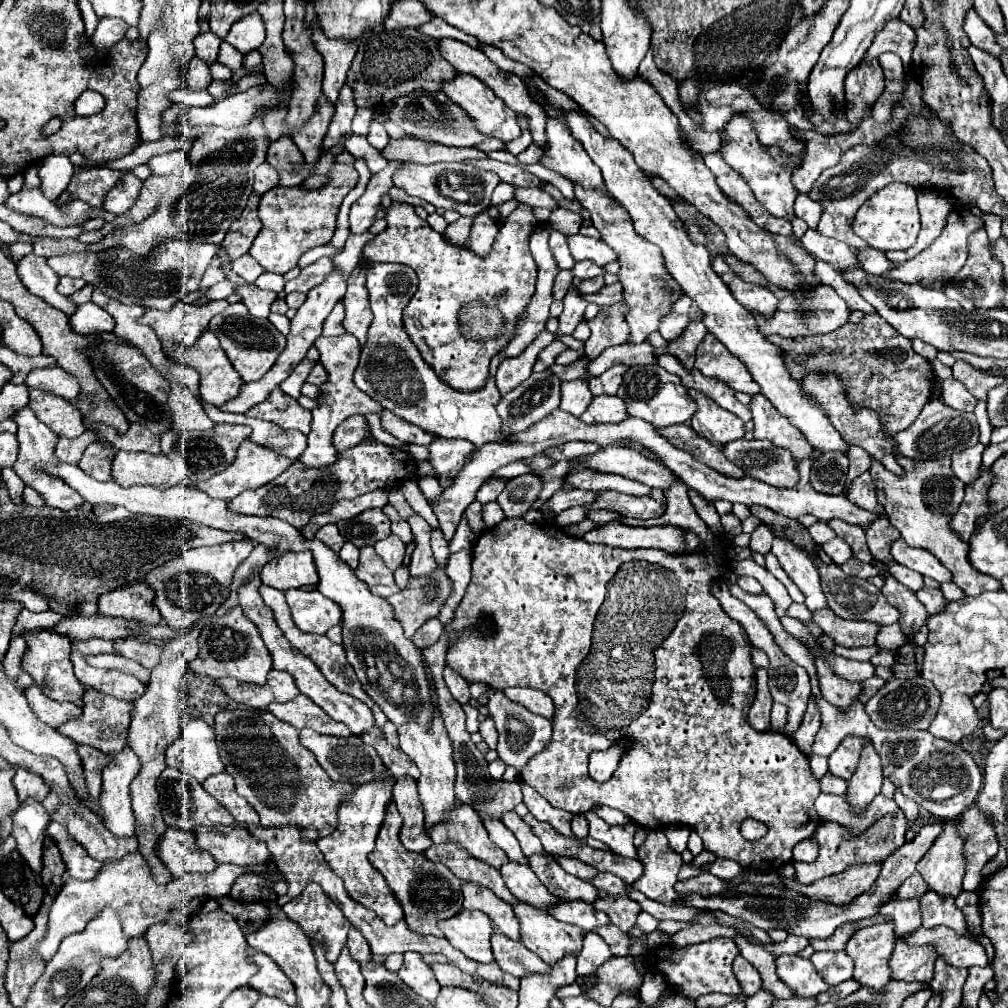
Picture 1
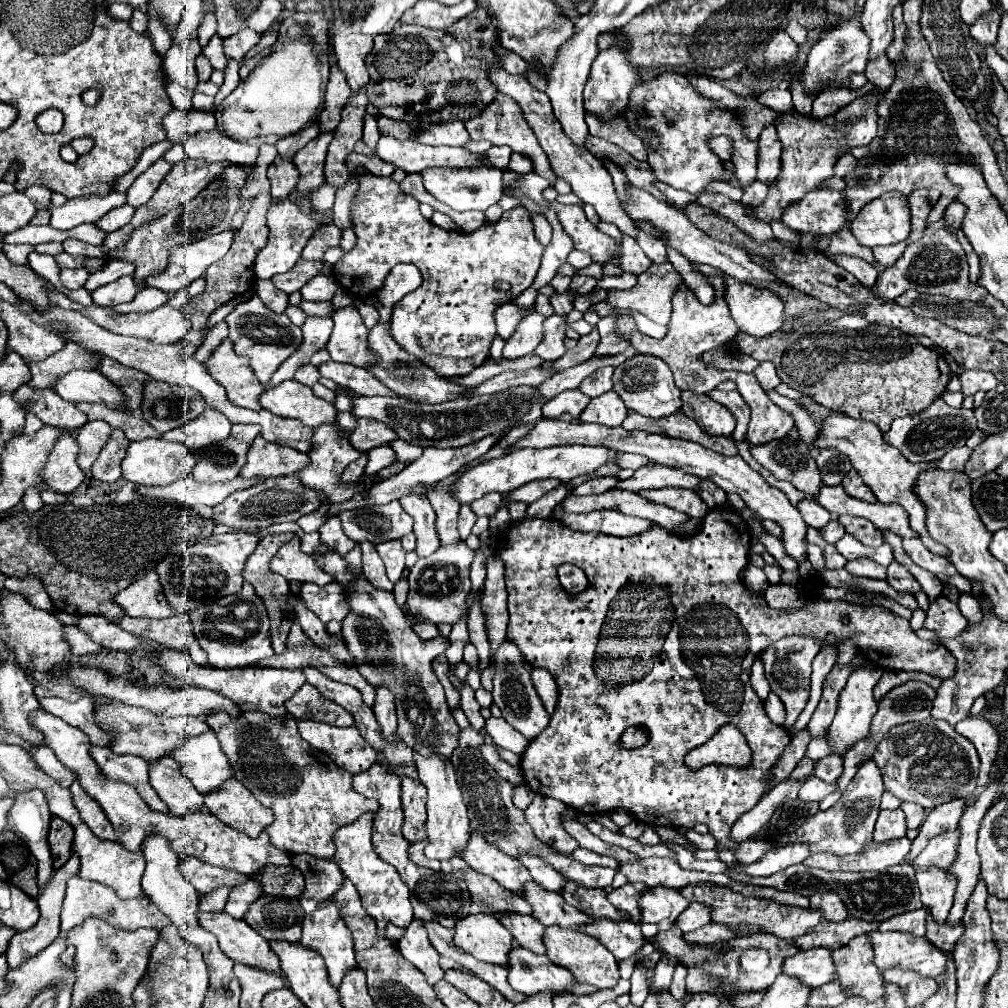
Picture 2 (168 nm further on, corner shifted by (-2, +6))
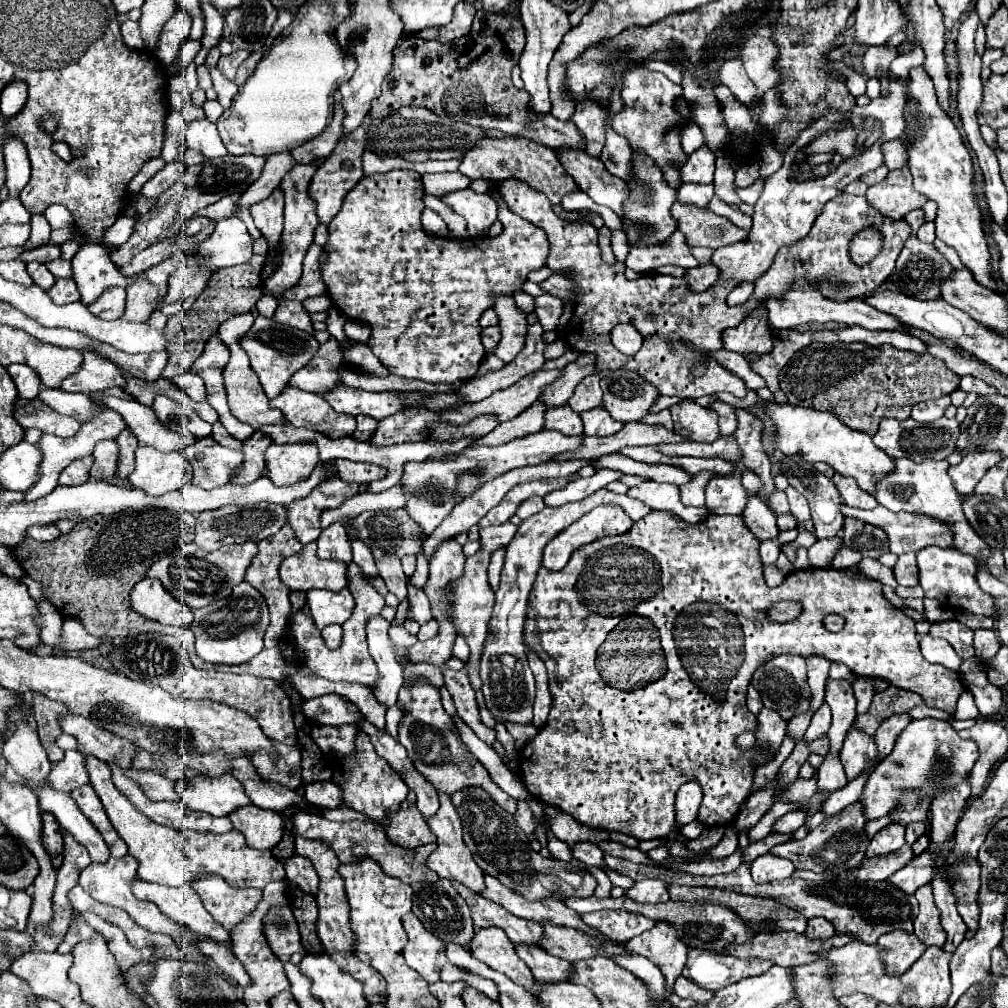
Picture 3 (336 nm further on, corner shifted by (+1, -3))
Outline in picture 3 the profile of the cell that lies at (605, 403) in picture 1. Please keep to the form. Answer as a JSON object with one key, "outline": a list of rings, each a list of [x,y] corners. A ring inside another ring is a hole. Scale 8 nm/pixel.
{"outline":[[[596,407],[592,411],[582,413],[582,423],[584,423],[584,435],[614,435],[622,429],[622,423],[612,419],[610,413],[604,407]]]}

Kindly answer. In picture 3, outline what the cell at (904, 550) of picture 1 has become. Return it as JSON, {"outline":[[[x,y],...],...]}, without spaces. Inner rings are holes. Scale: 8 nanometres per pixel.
{"outline":[[[924,547],[922,551],[916,553],[916,559],[918,559],[918,571],[920,571],[920,585],[926,597],[930,599],[934,597],[940,603],[946,603],[950,599],[952,609],[970,611],[974,615],[986,615],[986,617],[996,615],[992,597],[982,593],[976,583],[976,577],[974,577],[976,559],[972,559],[970,555],[960,555],[960,551],[940,549],[940,547]]]}

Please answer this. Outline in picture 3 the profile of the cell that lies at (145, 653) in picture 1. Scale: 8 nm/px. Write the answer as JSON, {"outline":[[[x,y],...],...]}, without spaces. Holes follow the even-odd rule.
{"outline":[[[66,619],[62,627],[62,635],[64,635],[64,649],[70,649],[70,651],[96,649],[104,643],[102,637],[90,635],[78,619]]]}

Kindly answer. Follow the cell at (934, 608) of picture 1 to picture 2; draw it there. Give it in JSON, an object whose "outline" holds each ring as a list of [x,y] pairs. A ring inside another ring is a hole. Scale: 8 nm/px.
{"outline":[[[945,596],[937,598],[931,602],[927,610],[927,620],[925,628],[937,632],[941,638],[957,638],[965,628],[967,628],[967,618],[959,612],[959,606]]]}

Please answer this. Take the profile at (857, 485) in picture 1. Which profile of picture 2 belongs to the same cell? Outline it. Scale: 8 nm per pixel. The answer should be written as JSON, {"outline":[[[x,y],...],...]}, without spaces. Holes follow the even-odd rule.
{"outline":[[[849,470],[841,484],[843,484],[843,488],[845,488],[845,492],[849,496],[859,498],[859,500],[867,500],[867,502],[877,502],[877,498],[871,492],[871,488],[865,486],[865,482],[861,482],[861,478],[859,478],[859,474],[855,470]]]}

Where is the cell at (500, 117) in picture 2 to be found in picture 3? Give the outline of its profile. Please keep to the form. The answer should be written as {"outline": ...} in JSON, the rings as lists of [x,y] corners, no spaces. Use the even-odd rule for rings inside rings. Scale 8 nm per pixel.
{"outline":[[[482,137],[472,149],[464,153],[460,173],[468,175],[470,179],[478,179],[478,177],[486,177],[494,181],[504,181],[508,177],[520,179],[520,181],[526,181],[536,191],[544,193],[550,199],[550,203],[560,203],[560,199],[566,193],[578,189],[572,177],[560,165],[556,151],[526,137],[524,139],[522,137]]]}

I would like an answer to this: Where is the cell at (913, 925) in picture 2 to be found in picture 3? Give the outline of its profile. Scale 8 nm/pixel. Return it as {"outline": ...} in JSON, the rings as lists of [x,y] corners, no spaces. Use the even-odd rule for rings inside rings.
{"outline":[[[892,931],[878,939],[878,945],[882,945],[886,951],[882,953],[886,967],[890,975],[902,975],[926,949],[920,939],[916,939],[914,933],[908,931]]]}

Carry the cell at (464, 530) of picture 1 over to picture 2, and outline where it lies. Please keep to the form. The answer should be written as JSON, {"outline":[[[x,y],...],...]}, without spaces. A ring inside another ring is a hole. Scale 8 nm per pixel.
{"outline":[[[465,542],[441,546],[433,556],[421,558],[409,574],[407,608],[413,614],[419,614],[433,624],[437,624],[439,618],[445,618],[445,622],[449,624],[455,624],[461,618],[465,618],[469,612],[469,604],[467,604],[467,598],[471,594],[469,570],[471,570],[473,558],[475,558],[475,552],[467,548]]]}

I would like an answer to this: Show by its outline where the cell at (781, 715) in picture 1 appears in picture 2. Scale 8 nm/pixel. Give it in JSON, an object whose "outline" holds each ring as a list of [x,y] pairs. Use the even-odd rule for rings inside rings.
{"outline":[[[771,692],[763,704],[765,704],[765,712],[771,718],[771,722],[783,726],[783,722],[785,722],[785,706],[783,706],[783,702]]]}

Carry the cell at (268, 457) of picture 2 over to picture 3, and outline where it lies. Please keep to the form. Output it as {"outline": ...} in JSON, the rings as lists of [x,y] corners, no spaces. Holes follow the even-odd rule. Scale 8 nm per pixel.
{"outline":[[[294,443],[292,447],[274,447],[270,445],[264,453],[264,477],[274,485],[292,485],[308,479],[318,461],[316,447],[308,443]]]}

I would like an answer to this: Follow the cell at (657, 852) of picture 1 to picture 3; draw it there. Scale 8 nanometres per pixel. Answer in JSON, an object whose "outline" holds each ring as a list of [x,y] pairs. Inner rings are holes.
{"outline":[[[656,921],[650,931],[630,939],[624,947],[648,957],[660,967],[668,981],[666,997],[669,997],[674,992],[674,981],[682,974],[686,963],[686,945],[680,943],[676,927],[666,921]]]}

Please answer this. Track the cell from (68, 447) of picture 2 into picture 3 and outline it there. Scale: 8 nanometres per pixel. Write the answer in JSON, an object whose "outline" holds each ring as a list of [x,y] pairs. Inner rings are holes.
{"outline":[[[92,457],[72,461],[58,477],[58,485],[82,485],[88,481],[88,467],[92,465]]]}

